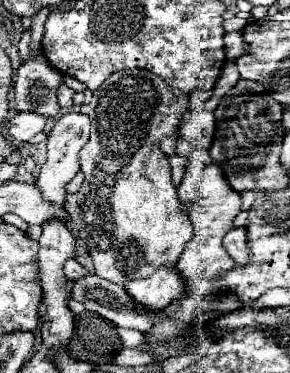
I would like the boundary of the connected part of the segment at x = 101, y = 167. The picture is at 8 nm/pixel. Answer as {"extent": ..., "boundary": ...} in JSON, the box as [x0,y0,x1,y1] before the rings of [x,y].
{"extent":[67,69,193,285],"boundary":[[[125,69],[125,71],[117,71],[113,73],[109,79],[103,81],[103,85],[99,89],[93,91],[91,95],[91,139],[87,141],[87,145],[81,149],[79,153],[79,159],[81,159],[81,171],[85,173],[85,181],[79,189],[79,193],[75,195],[67,195],[67,213],[71,215],[75,227],[77,227],[77,237],[83,237],[83,241],[87,241],[87,247],[91,249],[91,259],[93,259],[93,267],[95,267],[95,273],[111,283],[119,283],[119,285],[125,285],[127,281],[133,281],[133,279],[143,279],[143,277],[149,277],[151,273],[155,273],[157,267],[161,265],[175,265],[179,255],[183,253],[183,247],[185,243],[193,237],[193,221],[191,217],[187,217],[185,209],[181,207],[181,201],[177,197],[177,187],[173,185],[171,181],[171,167],[169,167],[169,157],[161,151],[161,141],[171,137],[171,135],[177,135],[177,129],[179,129],[179,123],[181,123],[181,115],[189,109],[189,95],[185,95],[181,89],[173,89],[169,85],[163,83],[163,79],[147,69]]]}

